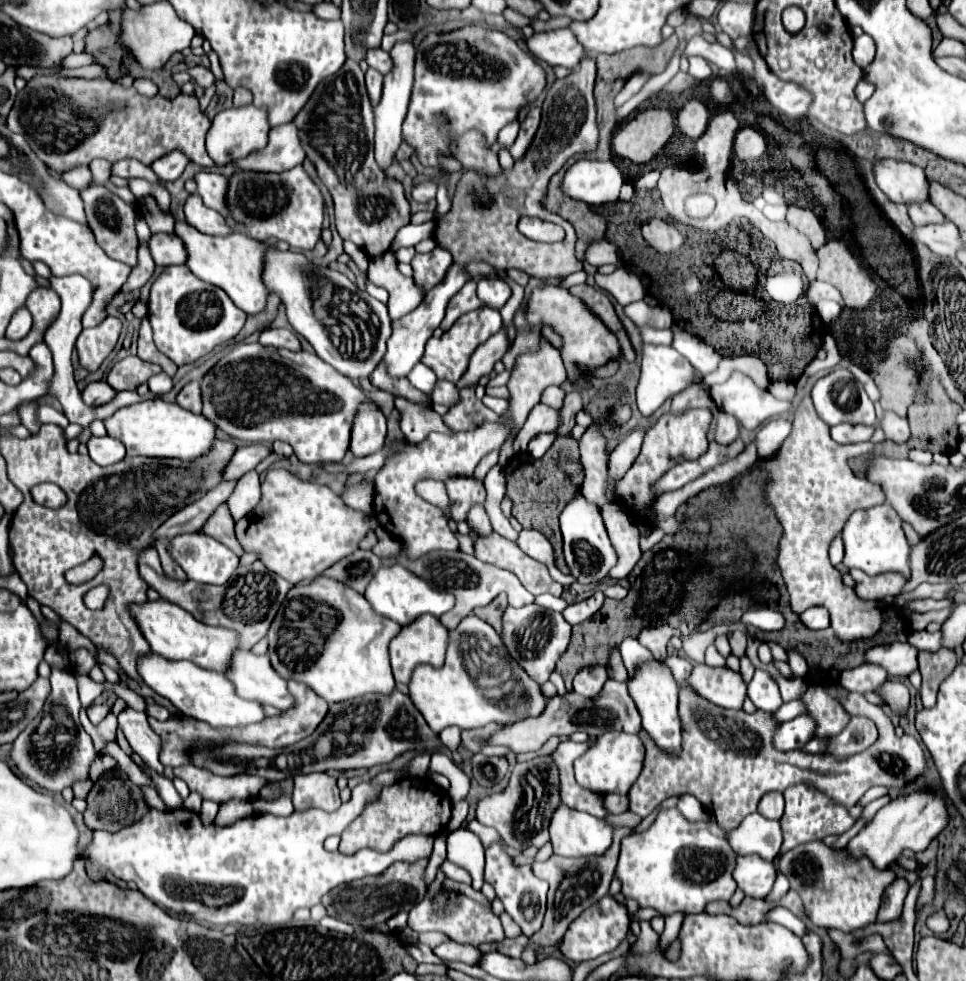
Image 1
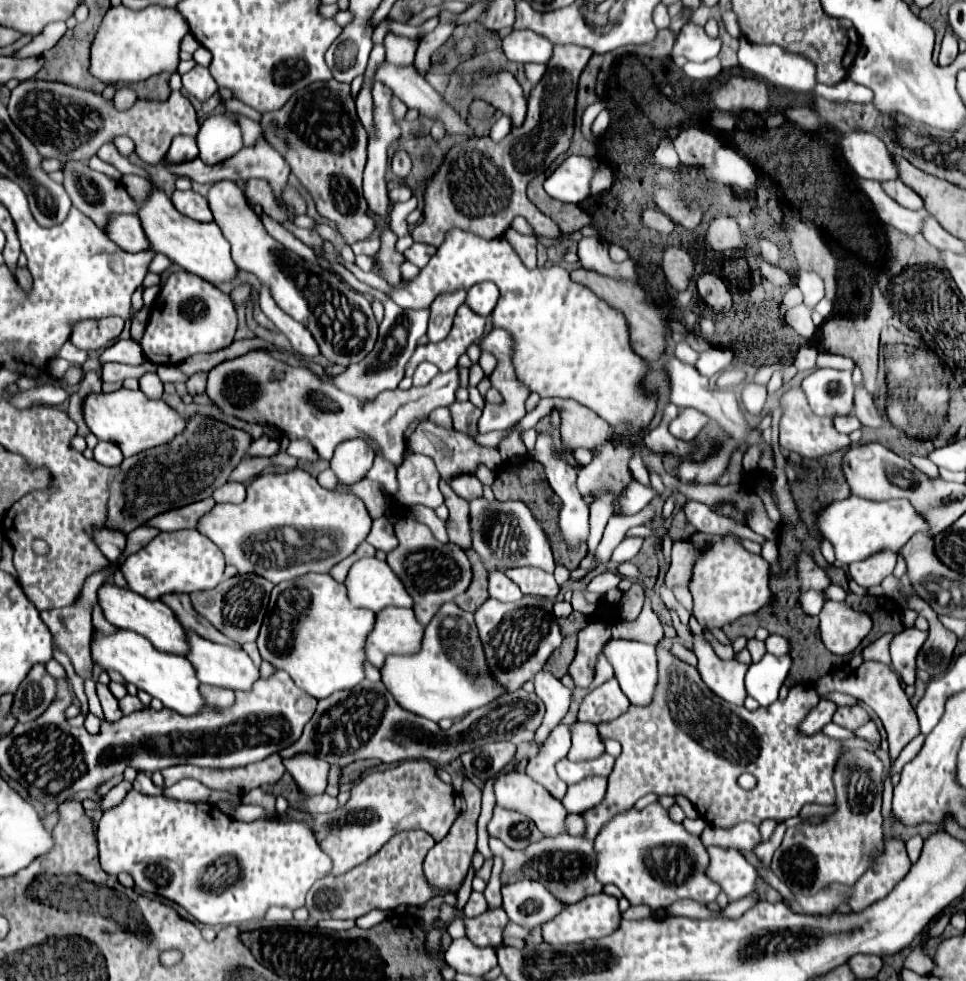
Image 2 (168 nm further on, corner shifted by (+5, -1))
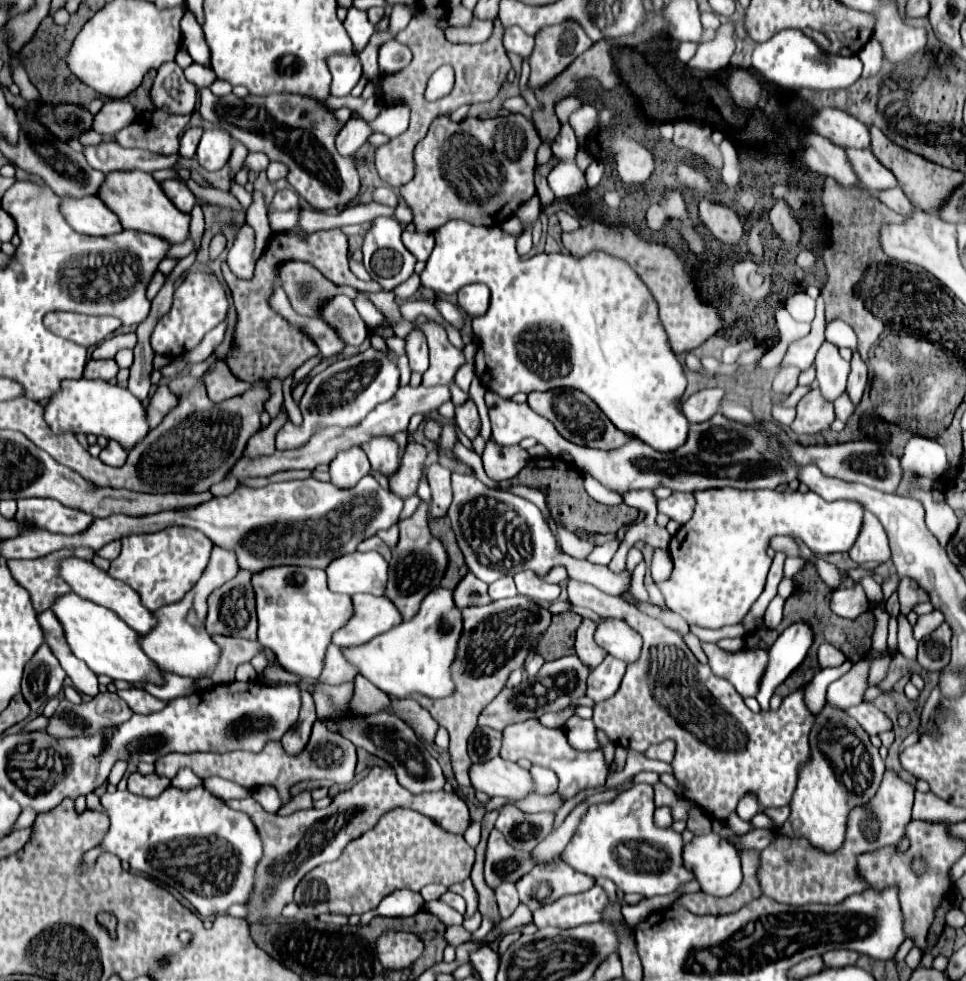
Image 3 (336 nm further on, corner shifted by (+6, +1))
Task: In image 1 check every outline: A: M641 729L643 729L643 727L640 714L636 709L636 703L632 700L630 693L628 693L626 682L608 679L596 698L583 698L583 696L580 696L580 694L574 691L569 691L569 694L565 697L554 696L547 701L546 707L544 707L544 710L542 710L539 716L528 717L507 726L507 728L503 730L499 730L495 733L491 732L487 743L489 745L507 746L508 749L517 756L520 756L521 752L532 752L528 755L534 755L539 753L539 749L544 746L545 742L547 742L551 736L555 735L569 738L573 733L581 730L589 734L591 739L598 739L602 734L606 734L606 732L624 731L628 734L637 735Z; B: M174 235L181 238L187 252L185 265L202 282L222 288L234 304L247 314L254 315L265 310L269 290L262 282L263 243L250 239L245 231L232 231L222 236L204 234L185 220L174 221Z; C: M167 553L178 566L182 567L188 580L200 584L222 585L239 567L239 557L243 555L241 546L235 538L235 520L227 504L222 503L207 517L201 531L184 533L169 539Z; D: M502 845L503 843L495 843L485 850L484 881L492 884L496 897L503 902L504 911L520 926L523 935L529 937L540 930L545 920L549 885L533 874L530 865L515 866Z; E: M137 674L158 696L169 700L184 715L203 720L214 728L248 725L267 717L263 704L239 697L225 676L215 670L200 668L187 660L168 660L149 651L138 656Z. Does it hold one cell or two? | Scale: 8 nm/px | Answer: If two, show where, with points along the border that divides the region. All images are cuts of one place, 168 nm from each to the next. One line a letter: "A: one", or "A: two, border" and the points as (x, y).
A: one
B: one
C: two, border (201, 532), (210, 535), (229, 547), (238, 557)
D: one
E: one

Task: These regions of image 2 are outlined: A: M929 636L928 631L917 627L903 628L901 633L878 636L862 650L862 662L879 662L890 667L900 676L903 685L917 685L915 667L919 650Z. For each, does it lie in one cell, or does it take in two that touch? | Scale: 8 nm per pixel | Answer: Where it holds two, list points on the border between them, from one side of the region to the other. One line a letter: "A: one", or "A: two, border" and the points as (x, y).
A: two, border (893, 635), (888, 647), (890, 666)

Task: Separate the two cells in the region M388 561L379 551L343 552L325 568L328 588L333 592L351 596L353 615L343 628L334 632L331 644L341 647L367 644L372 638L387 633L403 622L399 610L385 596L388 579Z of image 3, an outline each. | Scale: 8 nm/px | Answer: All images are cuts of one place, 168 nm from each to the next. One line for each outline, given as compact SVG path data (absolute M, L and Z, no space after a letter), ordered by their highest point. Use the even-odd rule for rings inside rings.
M354 550L352 553L343 552L325 568L328 588L333 592L349 596L356 593L385 596L388 569L388 561L385 560L385 556L381 552L374 550L367 552Z
M356 593L351 595L351 600L354 610L351 620L348 620L343 628L334 632L331 638L331 644L339 646L339 648L367 644L372 638L387 633L388 630L403 622L399 610L386 596Z

